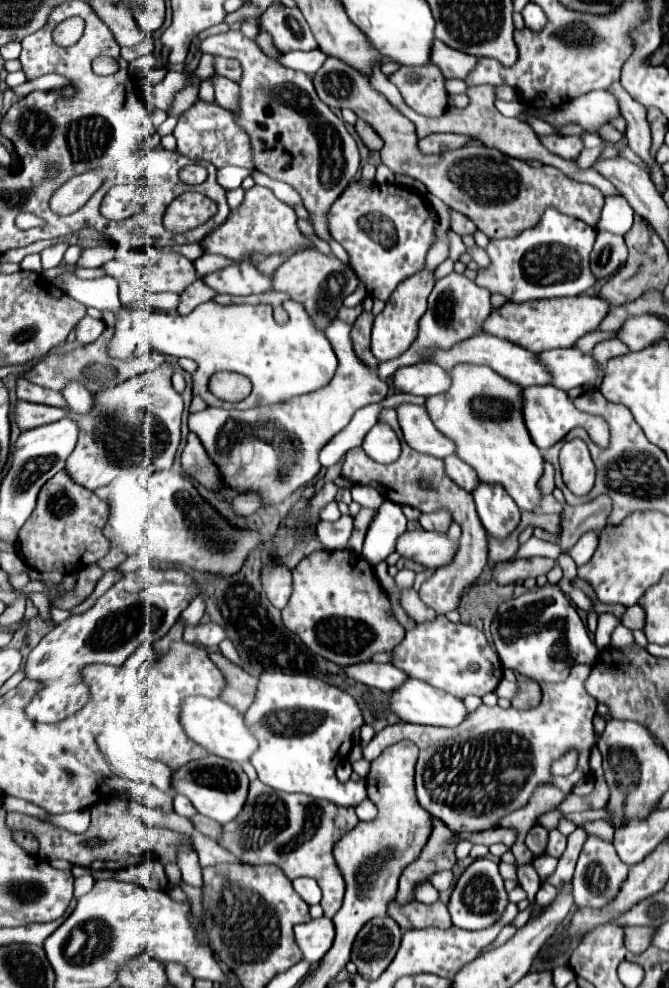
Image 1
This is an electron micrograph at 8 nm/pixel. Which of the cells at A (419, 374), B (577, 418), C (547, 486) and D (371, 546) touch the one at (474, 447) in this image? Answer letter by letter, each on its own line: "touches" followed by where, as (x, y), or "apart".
A: touches (447, 389)
B: touches (526, 426)
C: touches (539, 479)
D: apart

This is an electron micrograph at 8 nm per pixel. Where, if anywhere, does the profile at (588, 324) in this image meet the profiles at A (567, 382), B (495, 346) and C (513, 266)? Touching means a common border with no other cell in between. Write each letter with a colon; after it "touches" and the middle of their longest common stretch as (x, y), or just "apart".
A: touches (555, 348)
B: touches (510, 341)
C: touches (545, 298)

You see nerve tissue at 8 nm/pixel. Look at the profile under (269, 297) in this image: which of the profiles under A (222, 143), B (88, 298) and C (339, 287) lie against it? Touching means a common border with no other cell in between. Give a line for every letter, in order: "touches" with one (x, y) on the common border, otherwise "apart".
A: apart
B: touches (242, 304)
C: touches (281, 291)

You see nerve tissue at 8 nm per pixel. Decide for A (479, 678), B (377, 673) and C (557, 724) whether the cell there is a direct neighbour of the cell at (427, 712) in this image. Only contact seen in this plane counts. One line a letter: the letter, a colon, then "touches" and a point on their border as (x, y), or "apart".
A: touches (435, 687)
B: touches (399, 685)
C: touches (435, 725)

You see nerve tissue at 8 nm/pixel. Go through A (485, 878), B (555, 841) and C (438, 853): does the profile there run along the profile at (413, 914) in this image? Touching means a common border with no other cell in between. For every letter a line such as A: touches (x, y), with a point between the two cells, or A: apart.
A: touches (449, 914)
B: apart
C: touches (404, 902)

